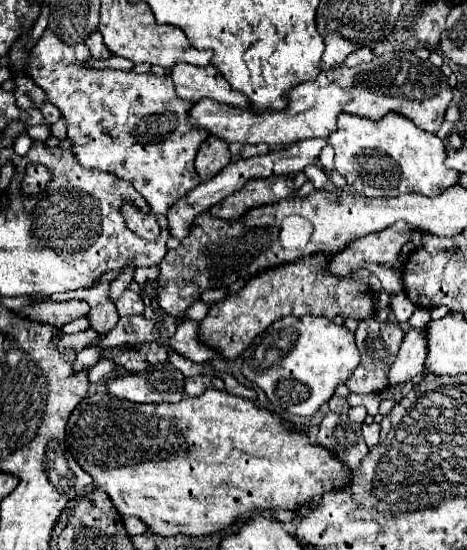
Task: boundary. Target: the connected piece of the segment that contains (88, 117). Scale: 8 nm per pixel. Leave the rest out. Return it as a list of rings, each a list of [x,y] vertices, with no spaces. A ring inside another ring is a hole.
[[[46,29],[46,31],[42,33],[40,41],[34,45],[30,57],[26,59],[24,75],[30,77],[30,79],[34,79],[34,83],[36,83],[40,89],[44,89],[46,97],[48,97],[48,99],[60,109],[62,117],[64,117],[66,123],[68,123],[68,137],[72,139],[72,153],[76,155],[76,159],[80,161],[82,167],[108,171],[108,173],[112,173],[112,175],[116,175],[116,177],[122,177],[122,179],[130,181],[130,183],[134,185],[134,189],[136,189],[138,193],[142,193],[142,197],[146,197],[146,203],[150,205],[150,215],[152,215],[152,217],[154,217],[154,215],[166,215],[168,209],[174,205],[174,201],[182,199],[186,193],[190,193],[190,189],[194,189],[194,187],[200,183],[200,177],[198,177],[198,173],[196,173],[196,169],[194,169],[194,157],[196,157],[196,153],[198,153],[200,143],[202,143],[210,133],[198,129],[196,125],[190,125],[188,111],[192,109],[194,101],[182,101],[182,99],[176,97],[174,83],[172,83],[170,75],[166,75],[166,77],[156,77],[154,73],[142,73],[142,75],[138,75],[136,71],[118,71],[118,69],[102,69],[102,71],[94,71],[94,69],[84,69],[80,63],[82,63],[86,57],[90,57],[90,51],[88,51],[88,47],[86,47],[84,43],[78,43],[78,45],[66,45],[64,41],[58,41],[58,37],[54,37],[54,33],[50,33],[50,29]]]

